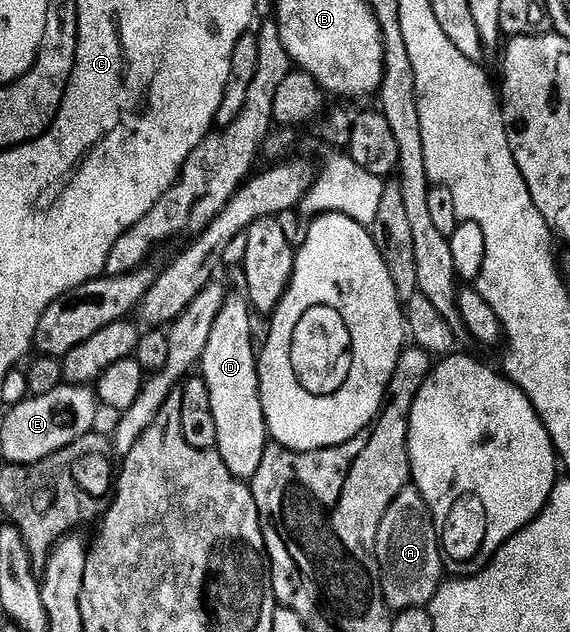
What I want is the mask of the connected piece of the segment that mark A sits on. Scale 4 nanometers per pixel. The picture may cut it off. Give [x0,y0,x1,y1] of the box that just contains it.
[377,484,443,612]

